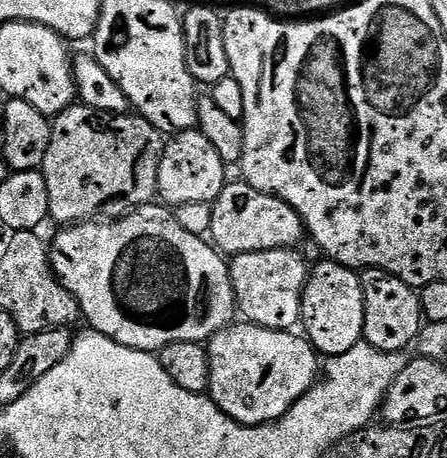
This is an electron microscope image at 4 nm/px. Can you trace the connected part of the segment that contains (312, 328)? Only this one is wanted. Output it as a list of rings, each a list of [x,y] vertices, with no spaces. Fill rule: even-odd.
[[[321,259],[309,271],[309,282],[301,296],[301,319],[304,336],[317,348],[322,358],[341,356],[363,341],[365,336],[365,304],[361,273],[337,261]]]

